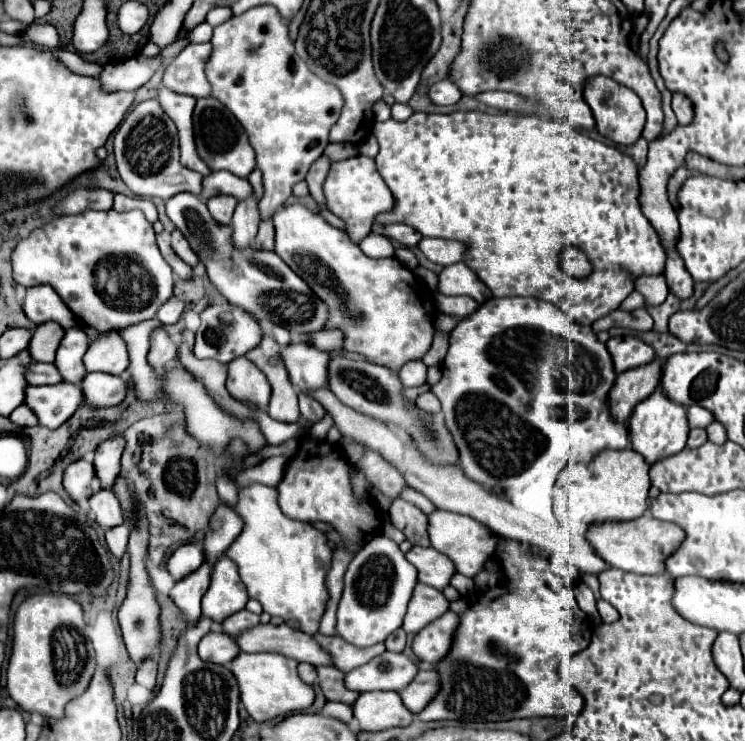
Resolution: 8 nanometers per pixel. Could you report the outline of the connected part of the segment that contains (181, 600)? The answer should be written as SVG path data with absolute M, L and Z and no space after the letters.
M203 563L199 569L179 579L169 593L171 601L187 615L189 625L193 625L201 617L201 597L209 589L211 569L211 565Z

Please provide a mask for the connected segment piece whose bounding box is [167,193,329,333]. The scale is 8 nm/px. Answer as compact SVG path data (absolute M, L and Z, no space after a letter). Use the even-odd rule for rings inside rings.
M177 193L167 201L167 215L187 237L191 249L195 249L201 263L205 265L211 283L231 305L245 309L257 319L265 317L295 333L311 333L325 327L329 319L327 305L311 291L311 287L299 275L295 275L277 253L255 251L253 247L247 251L231 251L231 227L215 223L203 199L193 193Z

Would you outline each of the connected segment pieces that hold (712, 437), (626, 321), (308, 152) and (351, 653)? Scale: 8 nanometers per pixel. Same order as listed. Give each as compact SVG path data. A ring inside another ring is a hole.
M717 421L707 427L707 433L709 433L709 441L713 441L713 443L725 443L725 441L727 441L727 431L725 431L725 427L723 427L721 423L717 423Z
M639 307L635 311L621 311L619 309L619 311L613 311L611 315L607 315L605 319L595 321L591 327L595 333L607 331L611 327L627 327L627 329L635 329L635 331L649 331L649 329L653 329L653 319L645 307Z
M261 5L243 15L231 17L213 31L213 53L207 61L205 73L211 83L211 95L219 99L233 115L243 123L251 145L257 153L257 169L263 173L265 195L259 203L261 221L267 221L289 197L295 183L303 181L309 167L321 157L329 143L329 131L339 119L343 97L339 89L323 79L319 79L303 59L293 51L293 41L289 39L287 23L283 23L279 11L271 5Z
M315 635L315 641L319 643L321 649L325 649L331 655L333 667L337 667L339 671L349 673L351 669L357 669L365 663L369 663L375 655L381 655L385 651L385 645L379 643L375 647L367 647L367 649L359 649L359 647L351 647L351 643L347 643L345 639L341 639L339 635L333 637L325 637L325 635Z

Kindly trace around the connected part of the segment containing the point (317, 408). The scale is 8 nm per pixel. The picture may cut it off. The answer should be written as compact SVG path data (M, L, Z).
M305 393L299 395L299 409L301 409L301 417L307 419L309 423L317 423L325 417L325 409L311 397L307 397Z

